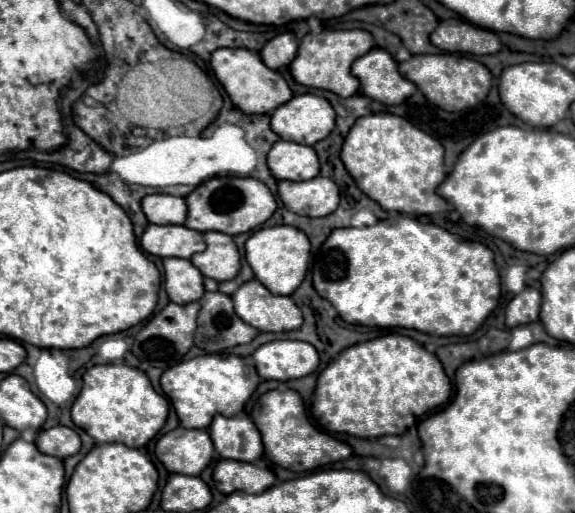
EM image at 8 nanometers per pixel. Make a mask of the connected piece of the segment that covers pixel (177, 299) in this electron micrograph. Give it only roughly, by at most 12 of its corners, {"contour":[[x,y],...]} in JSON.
{"contour":[[163,258],[175,304],[205,294],[203,274],[183,258]]}

